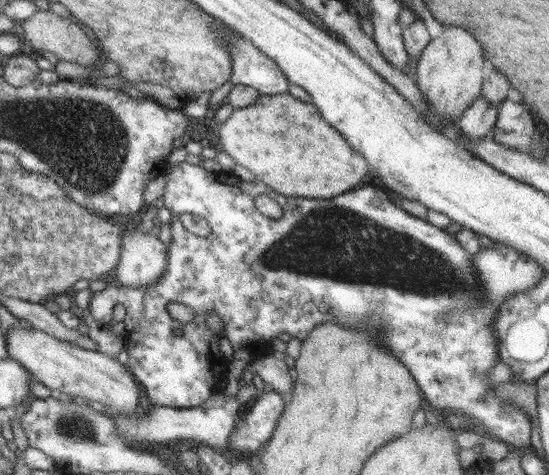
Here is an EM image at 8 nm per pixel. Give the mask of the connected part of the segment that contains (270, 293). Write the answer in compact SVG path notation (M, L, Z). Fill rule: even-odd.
M182 161L179 165L169 167L164 174L165 186L163 187L162 202L164 207L170 211L170 243L166 247L167 260L164 270L160 277L150 285L146 287L128 287L121 284L117 284L115 281L107 278L107 284L105 288L99 291L91 292L88 302L88 309L91 316L99 325L106 325L111 320L111 311L115 304L122 304L126 310L124 316L124 332L123 343L124 350L127 351L127 364L125 368L129 370L129 373L133 375L133 379L143 386L142 390L145 390L147 398L151 405L167 406L173 409L179 408L194 408L205 404L216 393L215 380L217 378L207 378L211 374L211 367L222 367L225 362L223 360L222 353L219 351L219 341L222 338L229 340L233 351L245 350L247 353L251 352L253 355L257 355L257 352L261 352L265 345L269 345L273 338L277 338L277 335L281 333L287 333L289 337L297 340L303 340L320 322L324 320L333 320L341 326L347 328L358 328L358 326L364 326L370 322L370 318L378 318L380 323L378 324L379 343L383 347L387 347L387 351L391 353L391 357L397 358L399 363L403 363L403 366L407 368L407 371L411 373L411 377L415 380L415 385L419 387L424 403L429 410L437 411L439 414L446 412L455 412L455 414L463 414L467 418L475 419L479 424L483 425L487 435L492 438L499 439L500 441L512 444L518 449L525 449L530 446L529 432L531 432L531 426L529 425L528 417L520 410L500 402L493 393L487 388L492 388L493 383L487 382L484 376L494 366L496 362L499 362L499 355L497 355L497 339L493 335L490 324L496 315L497 303L486 302L484 296L482 296L482 288L480 288L480 282L476 280L476 272L471 266L472 255L465 252L459 243L450 236L449 233L445 233L443 229L432 226L427 223L427 220L421 220L415 218L411 214L407 214L400 206L391 203L384 192L381 189L373 188L373 186L365 186L359 189L349 190L349 192L343 192L335 198L303 198L283 196L276 193L272 188L267 185L259 184L259 181L254 183L245 183L237 178L231 176L231 184L227 184L223 178L221 182L221 176L219 173L209 172L201 166L189 164L186 161ZM257 194L265 194L272 200L275 200L282 210L282 214L278 219L272 219L259 213L253 205L253 198ZM183 213L189 213L193 216L201 216L205 218L210 227L210 232L206 237L199 237L193 235L183 228L179 221L179 215ZM169 302L179 302L185 306L189 306L193 310L194 317L186 324L179 323L169 317L165 306ZM206 312L214 312L221 321L222 330L219 334L215 334L213 329L208 327L206 323ZM175 330L181 330L181 334L177 336Z

